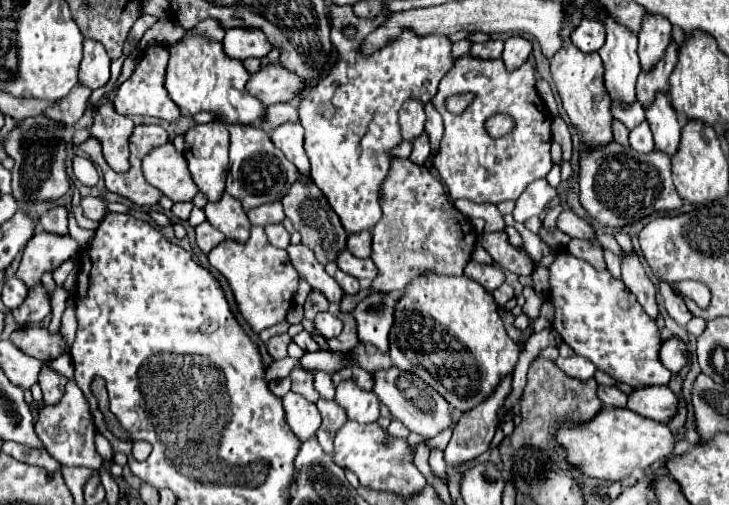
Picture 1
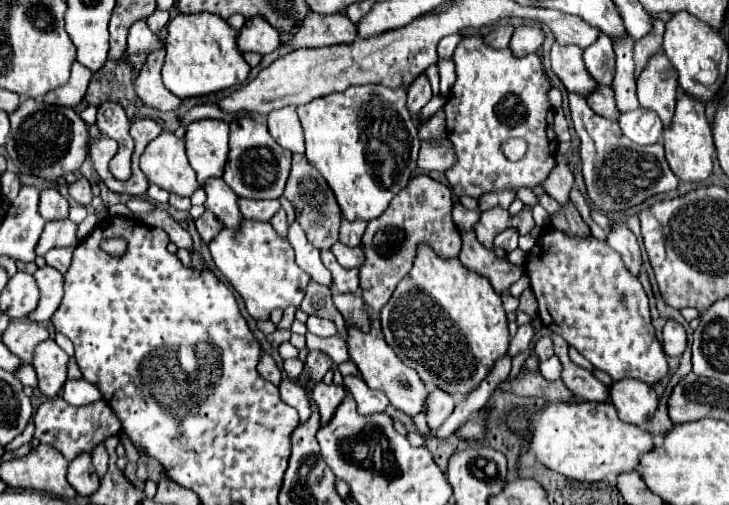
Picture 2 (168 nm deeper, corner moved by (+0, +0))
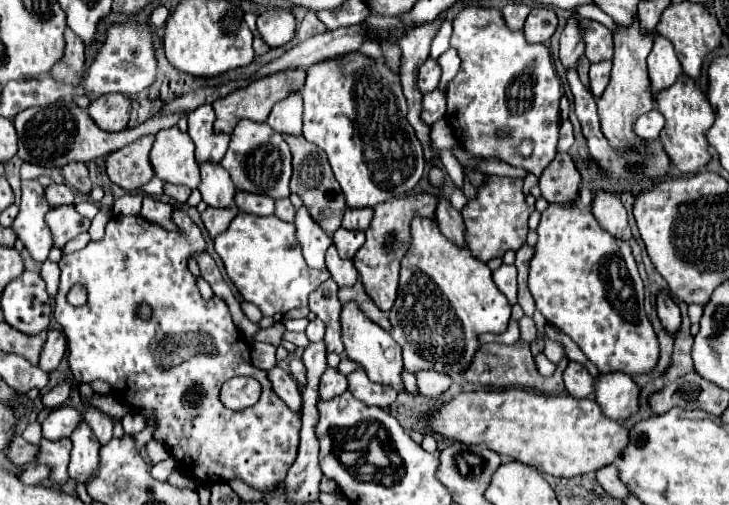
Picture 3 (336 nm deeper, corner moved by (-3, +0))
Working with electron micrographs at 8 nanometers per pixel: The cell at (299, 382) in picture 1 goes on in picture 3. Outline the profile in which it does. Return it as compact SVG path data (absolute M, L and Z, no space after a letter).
M327 279L319 285L319 289L309 295L309 309L325 323L325 343L327 351L335 351L343 355L343 343L341 343L341 327L339 327L339 313L341 303L337 299L337 283L333 279Z

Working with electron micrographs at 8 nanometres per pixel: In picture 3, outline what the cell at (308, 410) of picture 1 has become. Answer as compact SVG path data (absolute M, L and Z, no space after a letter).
M275 365L271 371L267 371L267 377L271 381L271 387L275 391L275 395L285 401L285 405L293 411L301 411L301 393L297 383L293 381L293 377L281 369L279 365Z

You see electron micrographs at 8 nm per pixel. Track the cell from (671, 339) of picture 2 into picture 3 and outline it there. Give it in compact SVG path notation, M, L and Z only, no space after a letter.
M667 291L657 293L657 315L669 333L675 333L679 329L679 325L681 325L679 307L675 305L675 301L671 299L671 295Z

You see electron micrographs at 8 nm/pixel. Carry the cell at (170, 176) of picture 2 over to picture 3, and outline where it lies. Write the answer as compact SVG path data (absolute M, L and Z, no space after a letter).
M177 125L157 133L151 149L151 163L159 179L197 189L199 165L195 161L195 145Z

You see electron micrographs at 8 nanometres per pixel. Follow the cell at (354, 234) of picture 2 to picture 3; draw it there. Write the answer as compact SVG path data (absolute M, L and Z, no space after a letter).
M347 209L343 215L343 227L365 231L371 219L373 219L373 209Z

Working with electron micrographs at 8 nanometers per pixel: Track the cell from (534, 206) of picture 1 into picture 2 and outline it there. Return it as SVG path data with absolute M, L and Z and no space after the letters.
M506 229L506 231L502 231L496 239L494 239L494 245L496 247L502 247L506 253L510 253L510 251L514 251L516 247L518 247L518 231L516 229Z

